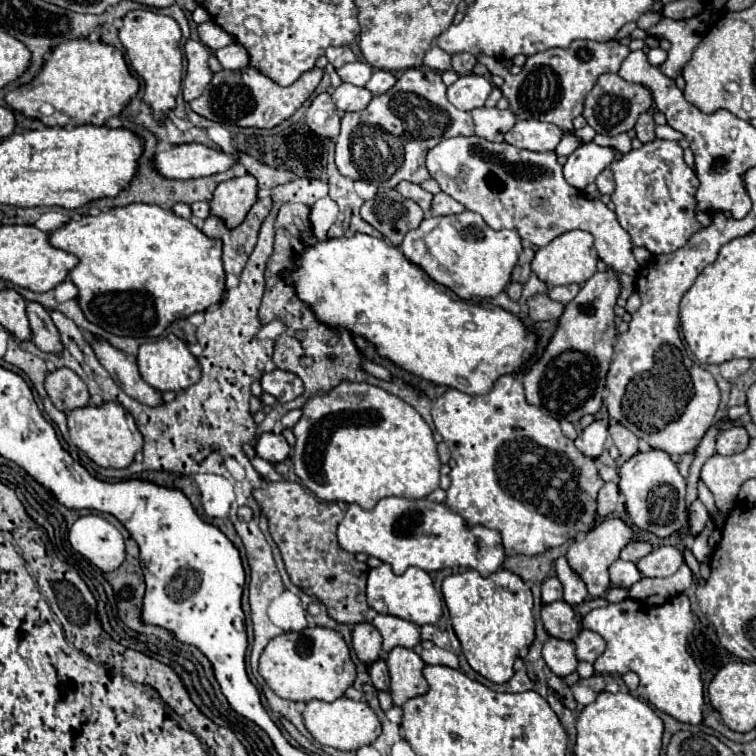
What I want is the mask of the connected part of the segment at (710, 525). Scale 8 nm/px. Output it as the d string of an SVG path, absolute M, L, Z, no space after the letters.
M709 514L709 521L703 531L695 538L690 549L698 562L709 563L712 557L712 549L708 546L708 539L714 530L714 518Z

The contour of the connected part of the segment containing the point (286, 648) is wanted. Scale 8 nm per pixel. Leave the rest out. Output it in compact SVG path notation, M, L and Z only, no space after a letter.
M320 626L300 632L286 632L272 638L272 644L268 644L268 648L264 648L260 656L258 670L280 698L294 702L334 702L336 698L344 696L344 692L356 680L356 666L350 658L350 648L346 646L342 634Z

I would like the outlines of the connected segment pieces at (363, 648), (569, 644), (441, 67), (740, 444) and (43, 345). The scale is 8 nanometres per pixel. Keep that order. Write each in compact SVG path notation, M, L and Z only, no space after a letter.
M360 622L360 624L354 624L354 630L352 630L352 646L356 656L364 664L372 664L374 660L380 658L382 636L372 622Z
M550 636L542 648L542 658L546 660L548 668L558 674L558 676L566 676L570 672L576 670L578 666L578 658L574 654L574 642L572 640L560 640Z
M436 44L426 52L424 56L424 64L430 66L432 70L438 70L438 72L444 72L444 70L450 70L450 54L444 52L442 48L438 48Z
M732 426L732 428L724 430L718 436L718 440L716 440L716 452L722 454L722 456L728 456L728 454L742 452L744 448L748 448L748 444L750 444L750 436L748 436L746 428Z
M28 302L26 304L26 316L32 328L32 342L42 350L42 352L60 352L60 336L56 332L56 326L52 324L50 314L44 310L42 304L38 302Z

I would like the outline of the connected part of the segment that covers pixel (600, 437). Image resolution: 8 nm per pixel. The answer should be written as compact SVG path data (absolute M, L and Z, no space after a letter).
M594 420L588 428L584 428L578 438L576 438L576 448L590 456L590 458L596 458L602 454L604 450L604 444L606 444L606 436L608 436L608 424L604 420Z

